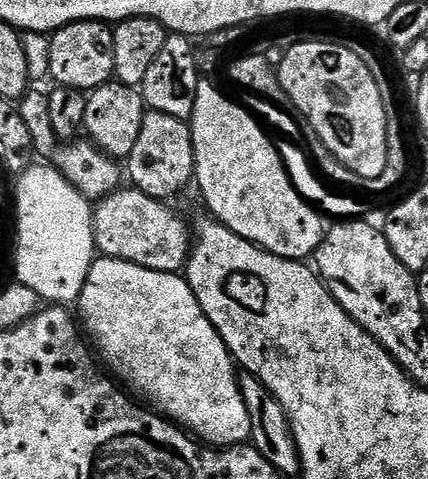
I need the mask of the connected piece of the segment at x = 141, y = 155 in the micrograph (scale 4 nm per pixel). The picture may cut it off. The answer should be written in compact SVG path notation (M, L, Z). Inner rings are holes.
M146 112L143 127L139 127L139 140L127 158L127 177L132 188L153 197L156 201L168 202L177 197L195 181L195 151L193 131L189 121L175 119L175 115Z

